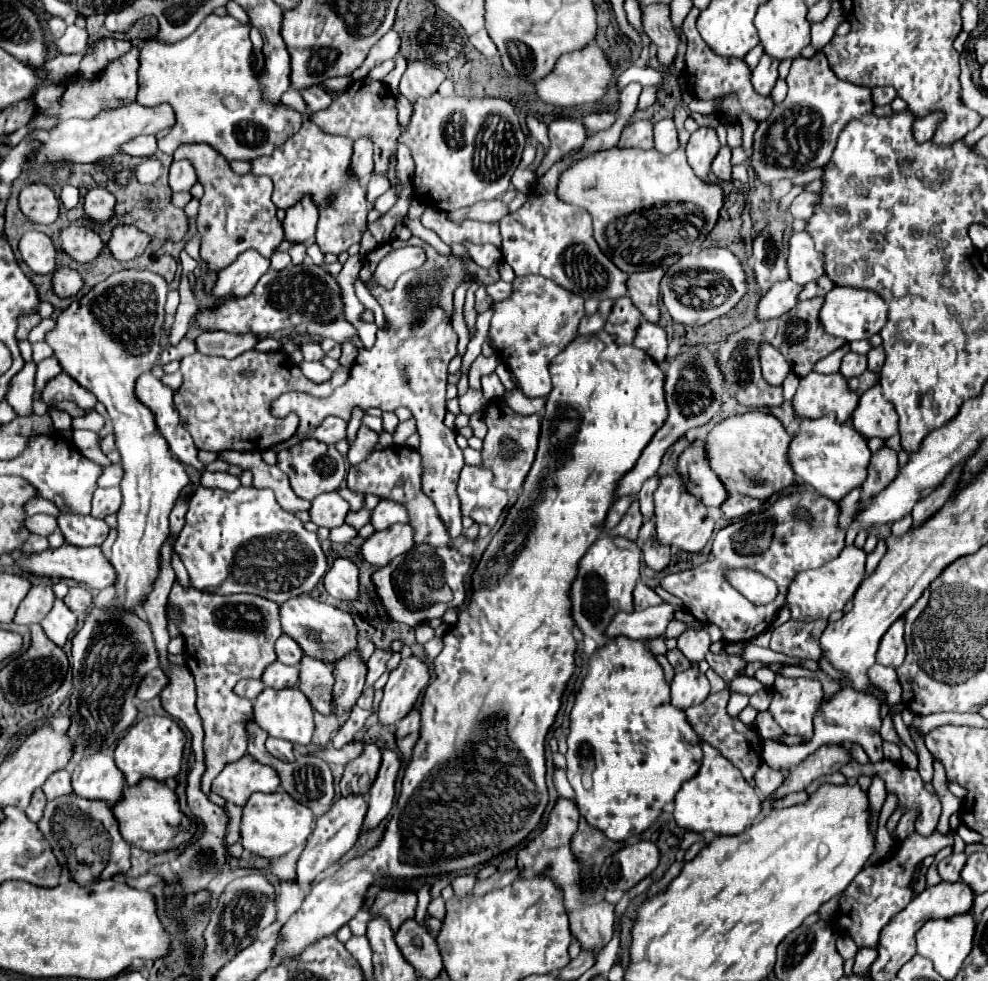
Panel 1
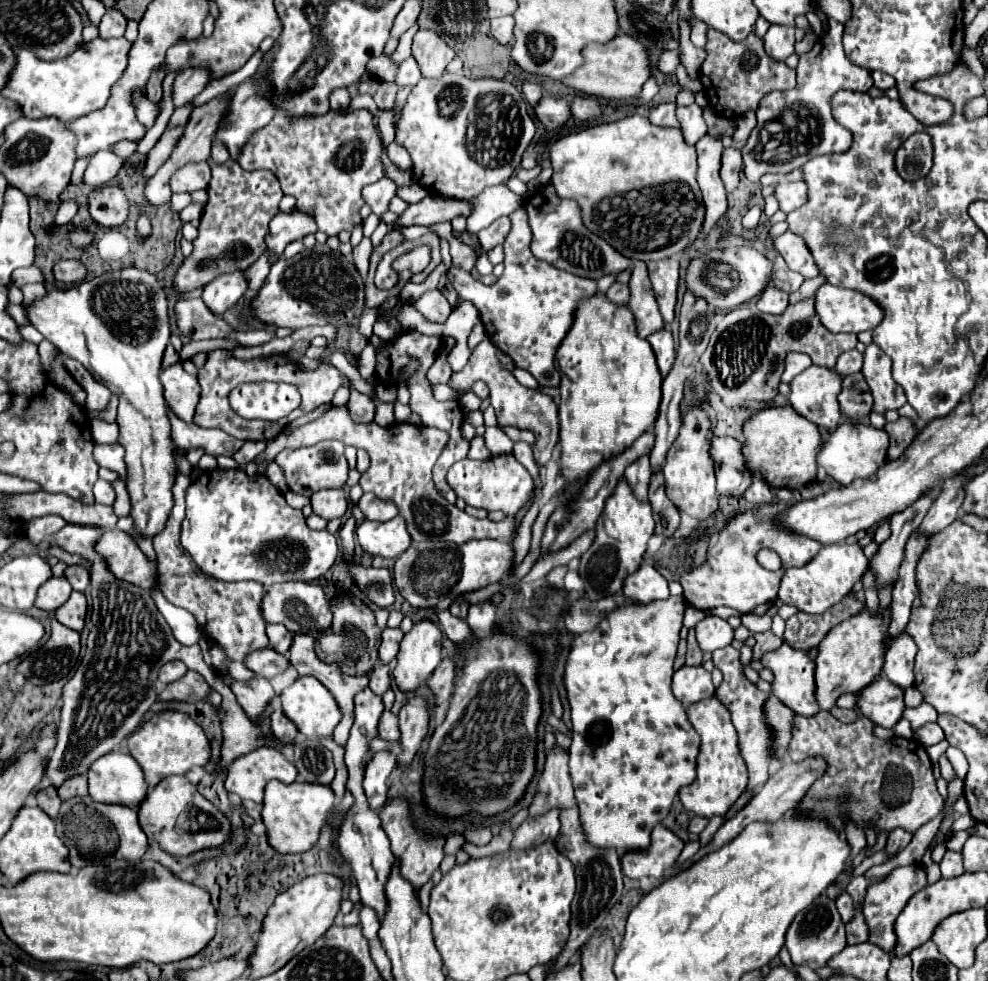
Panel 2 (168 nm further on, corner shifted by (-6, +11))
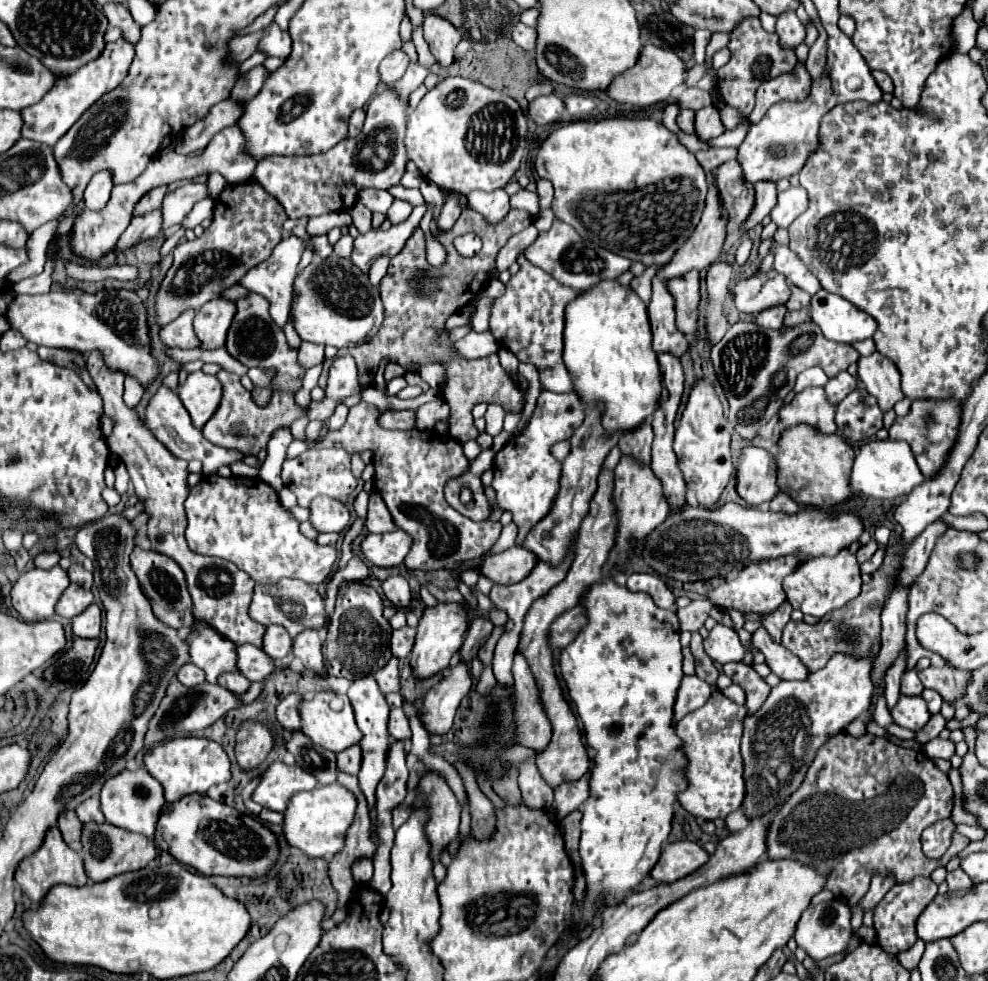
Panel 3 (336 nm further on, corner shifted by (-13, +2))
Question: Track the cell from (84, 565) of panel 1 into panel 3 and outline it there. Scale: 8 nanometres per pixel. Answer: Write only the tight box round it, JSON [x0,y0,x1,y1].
[130,547,194,629]

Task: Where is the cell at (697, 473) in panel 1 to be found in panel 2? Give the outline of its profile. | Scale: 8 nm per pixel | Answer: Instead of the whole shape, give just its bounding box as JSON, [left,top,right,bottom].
[711,438,753,496]

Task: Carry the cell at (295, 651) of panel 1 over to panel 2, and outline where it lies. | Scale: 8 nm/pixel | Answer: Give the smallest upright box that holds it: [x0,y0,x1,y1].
[267,624,293,656]

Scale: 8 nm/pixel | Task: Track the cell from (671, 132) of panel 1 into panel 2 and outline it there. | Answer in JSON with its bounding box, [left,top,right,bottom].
[677,104,707,146]

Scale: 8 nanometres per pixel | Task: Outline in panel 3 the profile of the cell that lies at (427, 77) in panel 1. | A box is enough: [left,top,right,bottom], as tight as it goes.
[424,13,462,67]

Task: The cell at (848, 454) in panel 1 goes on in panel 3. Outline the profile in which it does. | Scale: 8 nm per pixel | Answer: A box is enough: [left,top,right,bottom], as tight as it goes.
[850,439,924,499]

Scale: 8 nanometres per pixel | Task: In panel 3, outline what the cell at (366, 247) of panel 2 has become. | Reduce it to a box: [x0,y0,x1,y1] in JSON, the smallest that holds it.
[350,205,426,273]

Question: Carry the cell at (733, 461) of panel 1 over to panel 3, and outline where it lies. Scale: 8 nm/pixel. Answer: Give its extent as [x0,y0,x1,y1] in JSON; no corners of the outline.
[778,427,854,507]

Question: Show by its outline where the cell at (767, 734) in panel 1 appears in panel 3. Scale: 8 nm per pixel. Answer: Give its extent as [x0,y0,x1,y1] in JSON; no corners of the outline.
[766,733,968,907]

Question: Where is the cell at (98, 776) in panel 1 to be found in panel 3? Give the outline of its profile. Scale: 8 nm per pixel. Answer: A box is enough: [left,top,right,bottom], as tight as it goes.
[100,769,166,841]

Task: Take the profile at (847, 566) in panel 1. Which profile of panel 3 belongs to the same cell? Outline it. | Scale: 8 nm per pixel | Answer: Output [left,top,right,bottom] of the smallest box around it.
[784,549,860,617]

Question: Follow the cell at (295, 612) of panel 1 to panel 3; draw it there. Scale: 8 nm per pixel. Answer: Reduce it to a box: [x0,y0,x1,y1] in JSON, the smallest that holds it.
[248,579,328,637]

